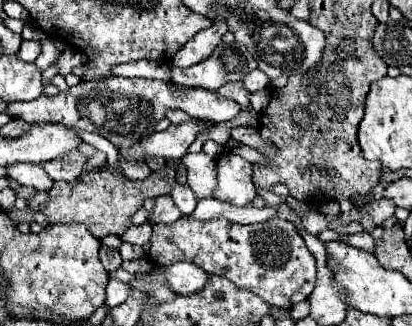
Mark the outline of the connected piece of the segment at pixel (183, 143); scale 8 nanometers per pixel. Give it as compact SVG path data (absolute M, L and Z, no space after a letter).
M190 119L180 125L170 125L162 133L152 133L146 141L134 145L128 151L120 151L126 159L140 161L148 157L162 157L162 159L180 159L188 147L196 141L200 133L206 133L212 129L214 123L210 121L200 121L200 119Z

